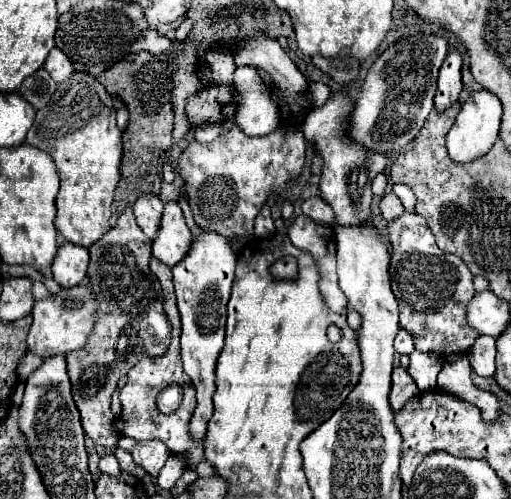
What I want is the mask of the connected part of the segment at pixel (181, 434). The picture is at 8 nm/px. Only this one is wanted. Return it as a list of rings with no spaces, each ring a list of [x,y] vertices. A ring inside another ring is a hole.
[[[151,258],[151,272],[157,276],[157,280],[159,280],[159,284],[163,288],[163,296],[165,296],[163,308],[165,308],[165,314],[167,314],[169,324],[173,328],[173,332],[171,332],[171,344],[169,344],[169,350],[163,356],[159,356],[159,358],[143,358],[143,360],[139,360],[129,370],[127,384],[119,392],[123,410],[121,410],[121,416],[117,418],[117,430],[123,436],[131,436],[135,440],[155,440],[155,438],[159,438],[159,440],[163,440],[167,444],[167,448],[171,452],[187,456],[189,468],[195,468],[203,460],[203,446],[191,442],[189,432],[187,432],[187,424],[189,424],[191,412],[195,410],[195,388],[193,388],[189,376],[183,372],[183,366],[181,366],[181,356],[179,356],[181,320],[179,320],[177,304],[175,304],[175,294],[173,294],[173,284],[171,284],[171,268],[167,264],[163,264],[163,262],[159,262],[157,258]],[[169,384],[179,384],[183,388],[183,404],[173,414],[161,414],[157,410],[157,406],[155,406],[155,398]]]

